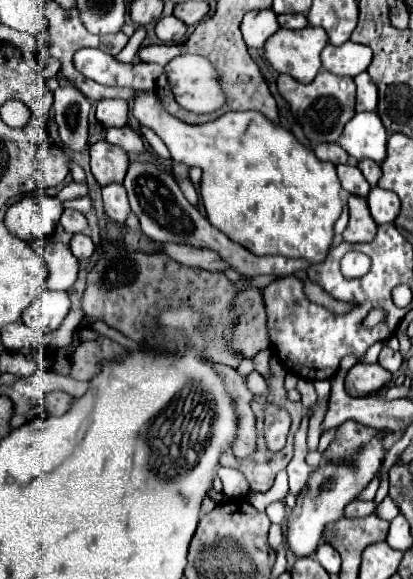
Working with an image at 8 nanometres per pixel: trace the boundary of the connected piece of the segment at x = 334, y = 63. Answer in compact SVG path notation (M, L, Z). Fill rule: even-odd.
M346 41L340 47L326 45L322 51L322 67L334 75L356 77L366 71L372 61L372 51L366 45Z

